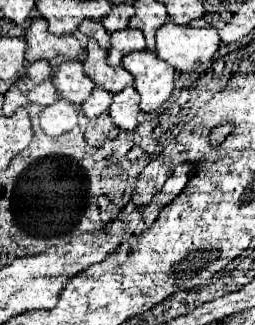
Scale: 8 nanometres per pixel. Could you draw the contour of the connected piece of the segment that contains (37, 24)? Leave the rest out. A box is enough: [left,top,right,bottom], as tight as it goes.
[23,18,85,68]

